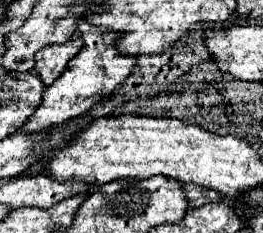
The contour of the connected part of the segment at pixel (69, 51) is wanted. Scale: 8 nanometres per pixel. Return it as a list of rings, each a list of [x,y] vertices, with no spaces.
[[[76,38],[66,44],[52,44],[52,46],[38,50],[34,70],[40,76],[40,80],[46,86],[50,86],[64,72],[66,64],[80,52],[82,46],[84,46],[84,42],[80,38]]]

